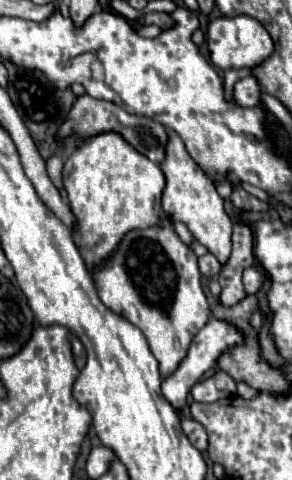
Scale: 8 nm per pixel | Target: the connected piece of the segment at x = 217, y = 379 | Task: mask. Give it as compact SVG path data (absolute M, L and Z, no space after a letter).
M217 370L211 378L197 382L191 390L191 396L195 402L217 402L221 398L229 398L237 394L237 386L231 376L225 376L225 372Z

